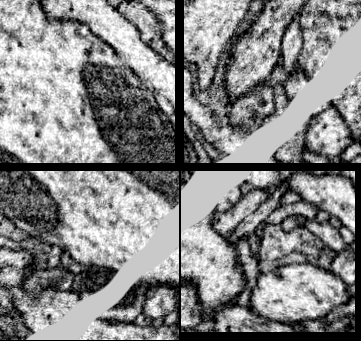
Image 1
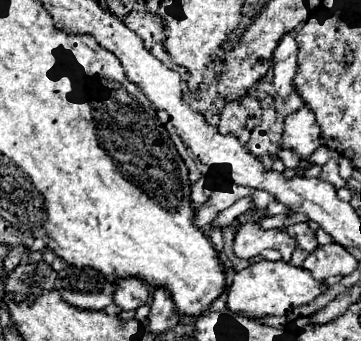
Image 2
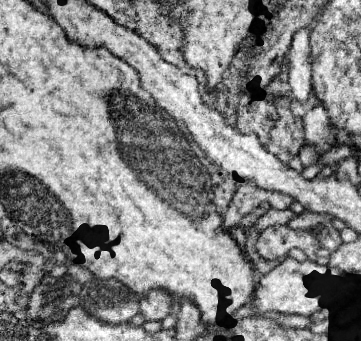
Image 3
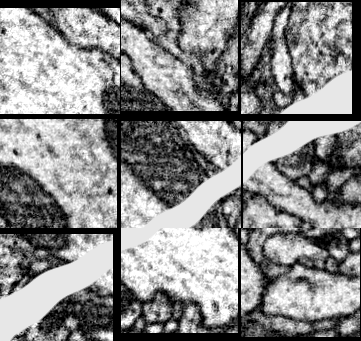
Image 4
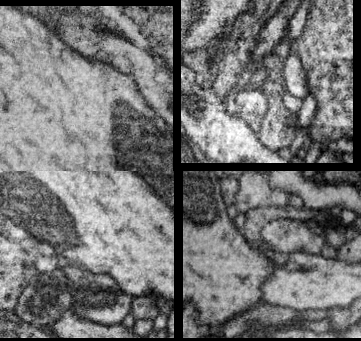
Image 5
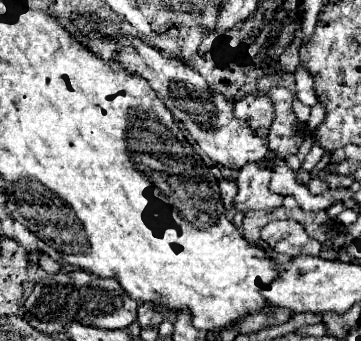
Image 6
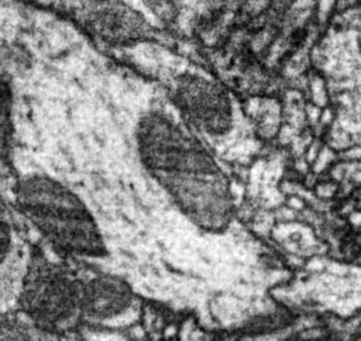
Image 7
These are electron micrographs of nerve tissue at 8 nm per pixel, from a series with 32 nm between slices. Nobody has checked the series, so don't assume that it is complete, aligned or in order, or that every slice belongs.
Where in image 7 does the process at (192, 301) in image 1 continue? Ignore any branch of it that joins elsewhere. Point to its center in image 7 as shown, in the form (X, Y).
(192, 339)

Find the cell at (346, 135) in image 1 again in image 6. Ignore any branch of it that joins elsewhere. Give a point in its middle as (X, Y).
(317, 117)

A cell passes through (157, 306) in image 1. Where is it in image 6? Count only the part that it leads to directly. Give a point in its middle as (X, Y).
(148, 314)

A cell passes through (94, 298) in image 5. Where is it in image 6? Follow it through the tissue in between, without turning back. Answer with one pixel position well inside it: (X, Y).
(103, 303)

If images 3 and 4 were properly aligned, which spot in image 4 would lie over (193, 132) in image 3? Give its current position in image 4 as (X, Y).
(188, 131)

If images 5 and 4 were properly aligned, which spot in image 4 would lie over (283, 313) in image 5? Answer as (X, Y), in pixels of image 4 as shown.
(287, 323)

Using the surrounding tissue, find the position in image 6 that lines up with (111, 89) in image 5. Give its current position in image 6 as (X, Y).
(119, 84)

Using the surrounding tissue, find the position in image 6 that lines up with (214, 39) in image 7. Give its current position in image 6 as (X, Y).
(202, 39)

